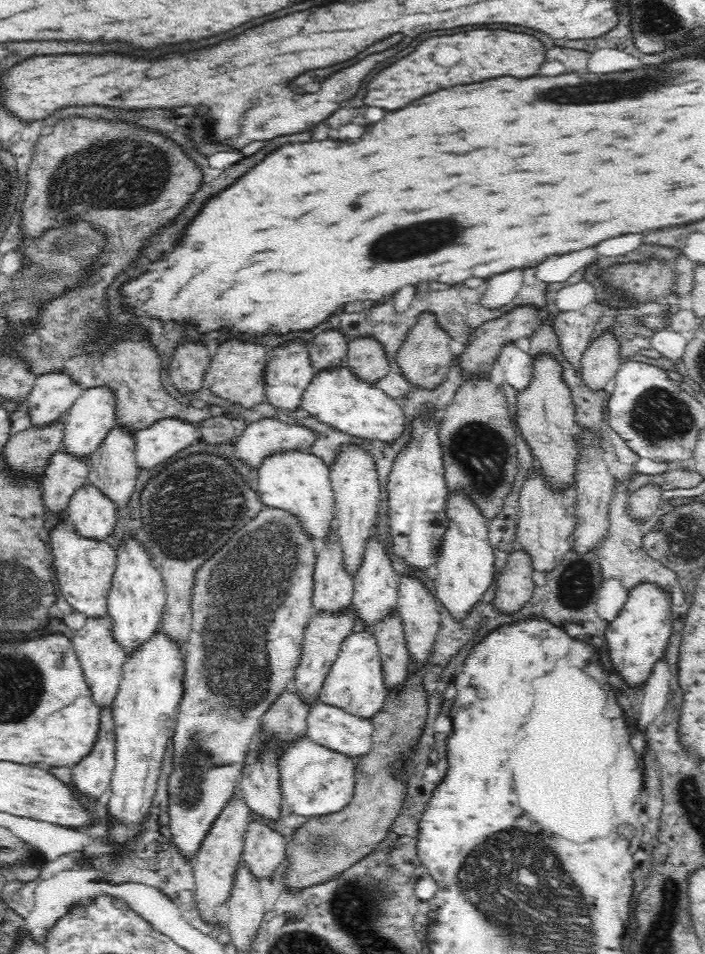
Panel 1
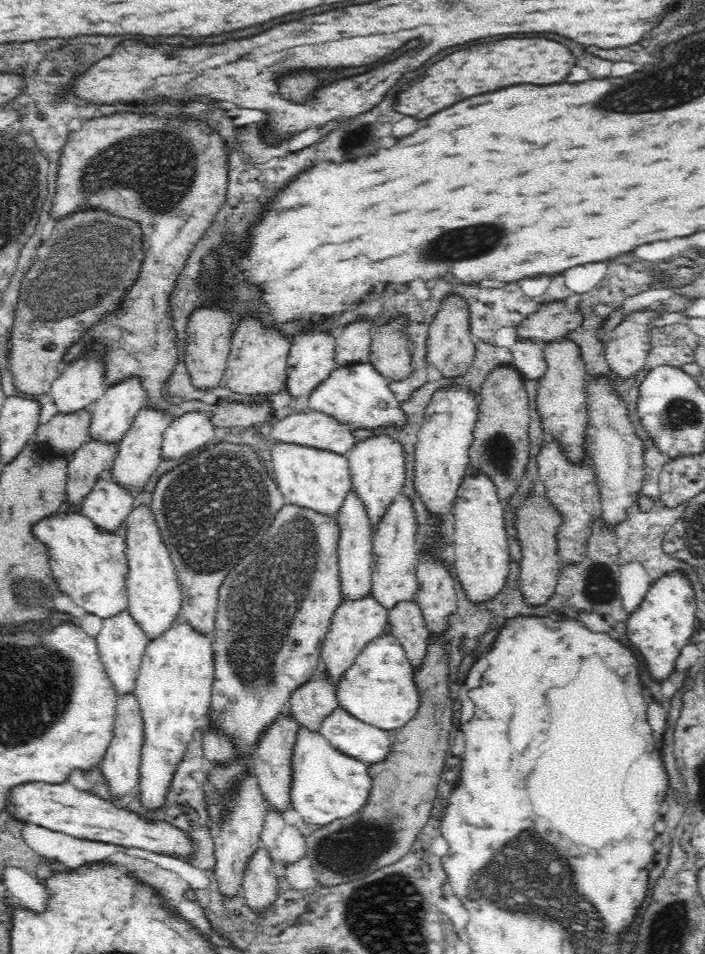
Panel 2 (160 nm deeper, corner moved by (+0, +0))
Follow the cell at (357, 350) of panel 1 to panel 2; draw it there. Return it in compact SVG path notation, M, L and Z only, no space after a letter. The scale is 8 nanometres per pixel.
M399 316L388 325L372 332L369 342L369 365L388 380L402 380L411 371L407 338L403 334L406 316Z

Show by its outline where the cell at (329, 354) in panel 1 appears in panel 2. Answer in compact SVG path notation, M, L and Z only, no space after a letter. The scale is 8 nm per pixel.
M360 316L334 336L333 359L338 366L367 362L372 325L371 318Z

